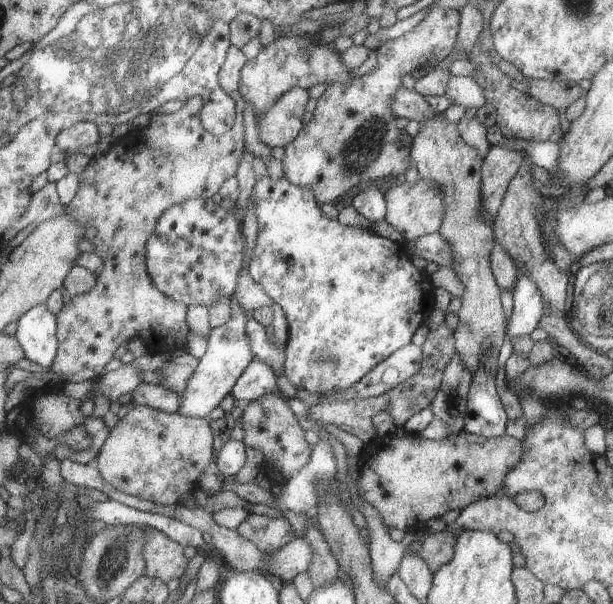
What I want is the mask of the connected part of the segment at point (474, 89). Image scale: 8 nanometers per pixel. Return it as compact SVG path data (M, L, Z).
M451 76L447 82L445 96L452 100L452 104L467 108L480 109L486 105L485 90L477 84L473 77Z

